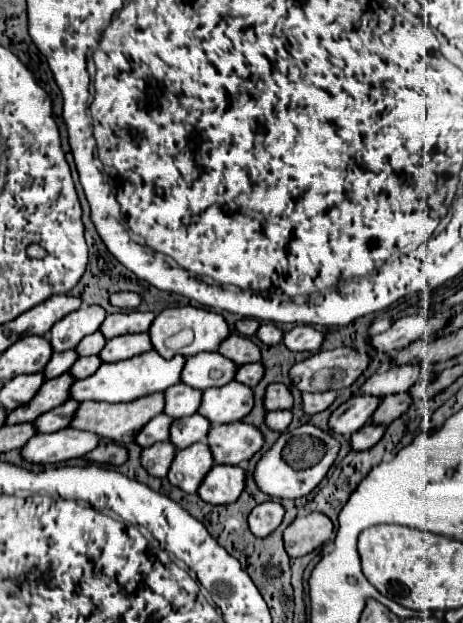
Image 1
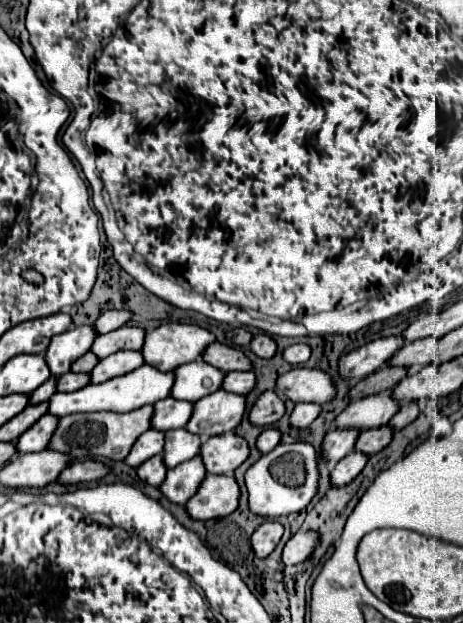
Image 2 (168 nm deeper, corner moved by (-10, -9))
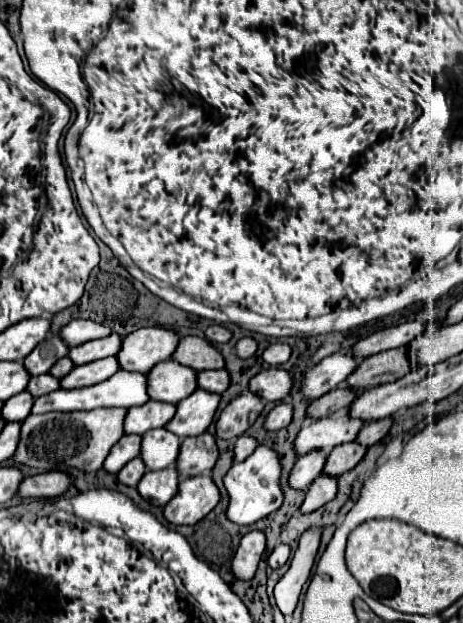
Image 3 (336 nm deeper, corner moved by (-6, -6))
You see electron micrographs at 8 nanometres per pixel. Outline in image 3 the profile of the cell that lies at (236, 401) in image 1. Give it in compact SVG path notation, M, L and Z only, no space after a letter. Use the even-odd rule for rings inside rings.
M195 390L189 398L177 404L177 414L165 428L177 434L179 438L199 436L207 432L207 428L211 426L219 404L221 404L221 394Z

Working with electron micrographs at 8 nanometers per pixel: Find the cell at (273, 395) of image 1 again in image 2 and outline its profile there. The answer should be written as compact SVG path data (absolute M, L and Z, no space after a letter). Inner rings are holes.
M265 391L259 395L255 405L249 411L249 421L257 427L269 427L285 413L283 401L275 395L275 391Z

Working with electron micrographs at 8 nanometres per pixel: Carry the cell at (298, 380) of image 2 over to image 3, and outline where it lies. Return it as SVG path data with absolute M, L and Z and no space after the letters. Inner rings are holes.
M269 368L251 378L249 388L267 402L279 402L293 390L293 374L281 368Z

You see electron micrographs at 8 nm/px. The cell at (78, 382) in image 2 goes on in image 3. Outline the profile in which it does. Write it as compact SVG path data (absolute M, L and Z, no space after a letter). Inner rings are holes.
M41 374L41 376L35 376L35 378L29 380L27 390L29 390L35 398L39 398L39 396L43 396L43 394L49 394L49 392L53 392L53 390L59 390L59 380L57 380L55 376L51 376L51 374Z

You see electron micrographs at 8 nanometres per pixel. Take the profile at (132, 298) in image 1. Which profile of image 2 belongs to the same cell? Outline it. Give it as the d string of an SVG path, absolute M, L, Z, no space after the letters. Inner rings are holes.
M105 311L93 323L93 331L97 335L103 335L103 333L109 333L109 331L115 331L115 329L123 327L129 319L131 319L131 313L129 311Z

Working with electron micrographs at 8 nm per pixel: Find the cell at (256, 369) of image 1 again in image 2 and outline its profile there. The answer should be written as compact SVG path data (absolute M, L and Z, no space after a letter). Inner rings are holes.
M233 371L233 373L227 373L223 383L221 383L221 389L229 391L229 393L237 393L237 395L247 395L255 385L255 373L251 371Z

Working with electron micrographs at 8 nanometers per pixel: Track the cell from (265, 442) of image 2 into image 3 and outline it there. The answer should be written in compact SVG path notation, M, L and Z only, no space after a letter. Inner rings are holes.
M239 436L235 442L235 462L243 462L251 452L255 452L257 440L251 436Z

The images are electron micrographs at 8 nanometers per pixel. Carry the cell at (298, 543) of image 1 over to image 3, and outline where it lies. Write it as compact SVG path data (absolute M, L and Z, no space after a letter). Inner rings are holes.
M279 544L273 552L271 552L271 556L269 556L269 566L271 568L281 568L285 562L287 562L287 558L289 558L289 554L291 554L291 548L289 546L283 546L283 544Z

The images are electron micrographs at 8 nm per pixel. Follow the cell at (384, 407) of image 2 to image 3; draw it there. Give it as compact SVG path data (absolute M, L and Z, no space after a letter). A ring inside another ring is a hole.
M343 410L343 414L333 414L331 418L319 418L319 422L309 422L301 428L295 440L295 450L299 456L315 448L333 450L337 444L355 440L363 424L363 420L351 418L349 410Z

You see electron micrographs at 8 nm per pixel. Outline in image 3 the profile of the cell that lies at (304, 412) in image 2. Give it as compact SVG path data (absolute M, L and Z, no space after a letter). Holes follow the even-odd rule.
M277 404L269 414L267 414L267 420L265 420L265 428L275 432L275 430L281 430L285 426L289 426L293 420L293 406L291 404Z

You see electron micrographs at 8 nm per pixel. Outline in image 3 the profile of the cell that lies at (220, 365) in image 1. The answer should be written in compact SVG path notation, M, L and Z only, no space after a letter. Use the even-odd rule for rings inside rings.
M175 360L159 362L159 366L147 374L149 396L159 402L179 404L197 388L195 374L197 370L191 370L189 366L183 366Z

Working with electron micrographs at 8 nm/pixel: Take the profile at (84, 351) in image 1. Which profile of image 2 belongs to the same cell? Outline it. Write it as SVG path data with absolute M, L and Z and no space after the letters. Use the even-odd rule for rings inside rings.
M89 351L89 353L85 353L83 357L79 357L77 361L73 361L73 365L71 365L71 371L73 373L89 373L95 365L97 365L97 357Z

